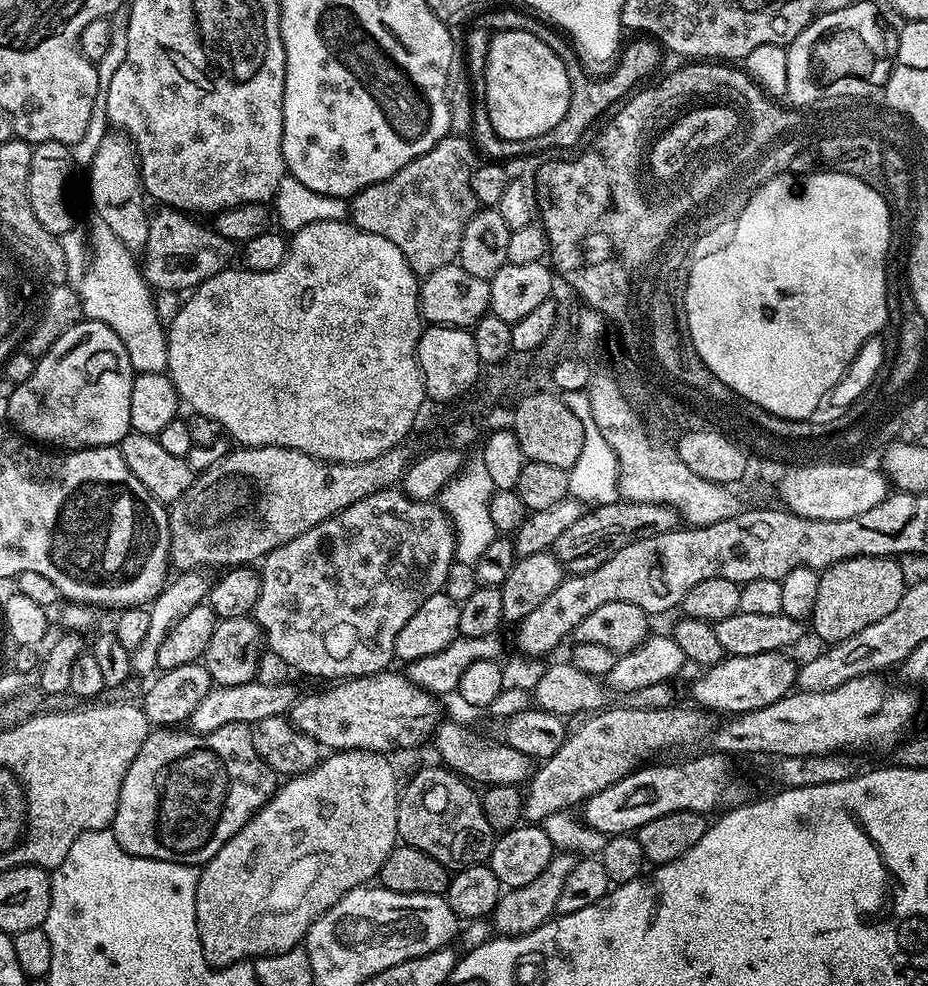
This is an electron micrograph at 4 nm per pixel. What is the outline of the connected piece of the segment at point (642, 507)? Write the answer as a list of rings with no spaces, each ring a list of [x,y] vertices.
[[[617,498],[612,504],[596,504],[592,509],[585,511],[574,526],[568,527],[558,537],[554,545],[554,554],[572,574],[589,572],[605,564],[618,550],[638,542],[642,538],[654,538],[658,534],[672,532],[681,527],[682,517],[676,509],[668,504],[651,504],[650,502],[634,502]]]

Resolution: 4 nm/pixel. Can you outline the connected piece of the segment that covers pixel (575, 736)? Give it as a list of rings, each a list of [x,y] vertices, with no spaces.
[[[609,706],[595,714],[589,715],[583,721],[577,732],[569,731],[565,735],[562,746],[554,755],[548,757],[539,765],[540,769],[531,773],[524,792],[523,819],[527,823],[539,825],[551,815],[567,813],[572,807],[583,805],[585,800],[594,794],[614,786],[622,778],[626,778],[637,767],[639,756],[648,756],[662,748],[674,748],[678,744],[690,744],[704,732],[704,720],[699,711],[690,712],[686,708],[625,708]]]

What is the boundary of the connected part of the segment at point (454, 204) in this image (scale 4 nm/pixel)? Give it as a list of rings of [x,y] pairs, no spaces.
[[[443,136],[433,148],[426,154],[422,154],[418,158],[414,158],[406,166],[402,166],[402,170],[398,170],[390,178],[386,178],[382,182],[374,182],[370,186],[366,186],[360,192],[350,197],[350,220],[357,228],[366,230],[370,234],[378,234],[382,238],[390,238],[390,242],[394,242],[394,246],[398,246],[398,250],[402,250],[402,254],[406,258],[406,262],[410,266],[410,270],[416,273],[417,277],[423,278],[434,274],[434,270],[442,270],[442,266],[453,263],[460,255],[460,247],[462,246],[462,230],[466,230],[466,222],[470,222],[470,218],[478,211],[476,195],[472,189],[472,169],[474,167],[474,159],[472,160],[472,148],[474,152],[474,144],[468,136]]]

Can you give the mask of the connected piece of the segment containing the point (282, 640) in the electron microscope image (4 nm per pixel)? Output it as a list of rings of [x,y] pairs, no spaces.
[[[387,488],[384,492],[370,494],[370,498],[362,498],[362,502],[354,502],[354,506],[346,506],[338,514],[334,514],[326,522],[306,530],[306,534],[298,534],[290,542],[278,546],[271,554],[265,556],[259,565],[260,589],[258,602],[254,605],[251,615],[261,630],[267,647],[274,654],[278,654],[288,663],[289,669],[305,672],[308,676],[321,676],[326,682],[341,682],[357,676],[375,676],[393,663],[396,654],[396,639],[402,626],[418,614],[418,606],[426,602],[434,594],[438,594],[445,587],[448,575],[452,572],[452,564],[456,560],[456,529],[452,519],[439,503],[426,500],[411,500],[405,492],[396,488]]]

